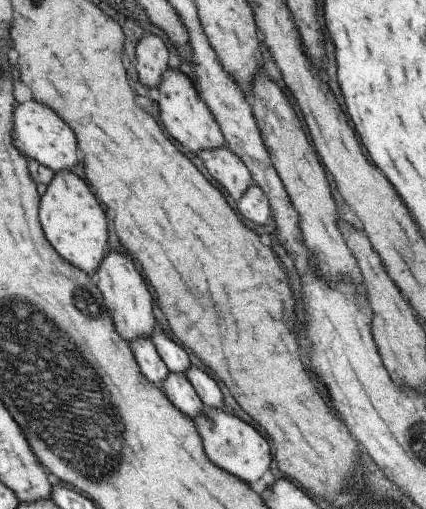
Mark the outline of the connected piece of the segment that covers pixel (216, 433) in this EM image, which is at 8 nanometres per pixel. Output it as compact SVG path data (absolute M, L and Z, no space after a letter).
M203 404L203 414L197 416L195 426L203 438L205 452L213 464L219 464L229 474L237 476L245 484L255 484L263 478L263 474L274 463L269 450L269 442L249 424L239 420L237 416L226 413L224 408L211 408Z

